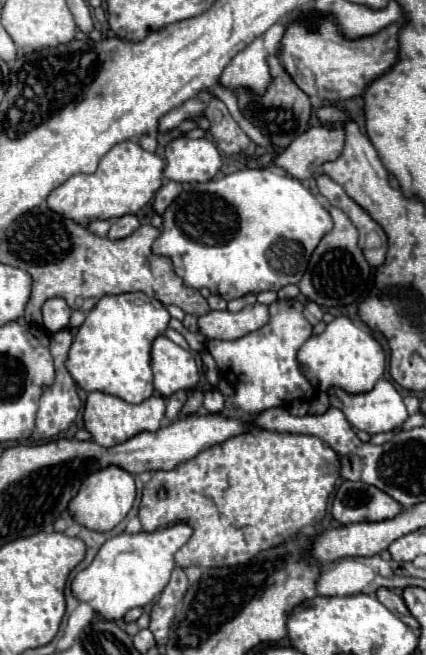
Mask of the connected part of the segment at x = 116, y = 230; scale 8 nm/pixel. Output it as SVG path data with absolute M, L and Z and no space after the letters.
M124 215L124 217L112 221L112 227L110 227L108 239L124 239L124 237L132 235L138 227L140 227L140 223L138 223L136 215Z

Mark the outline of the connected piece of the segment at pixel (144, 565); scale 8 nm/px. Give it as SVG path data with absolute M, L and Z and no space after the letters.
M174 523L152 533L120 533L108 539L90 567L82 569L72 581L72 595L90 603L98 615L110 621L118 621L132 607L144 607L152 603L168 585L170 573L176 567L176 551L192 537L192 527L188 523Z

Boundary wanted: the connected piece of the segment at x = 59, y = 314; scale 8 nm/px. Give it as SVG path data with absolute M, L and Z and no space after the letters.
M54 297L54 299L48 299L42 307L42 315L44 315L44 327L50 331L50 333L56 333L56 331L62 331L66 325L68 325L68 319L70 319L70 313L72 309L68 307L68 303L60 297Z

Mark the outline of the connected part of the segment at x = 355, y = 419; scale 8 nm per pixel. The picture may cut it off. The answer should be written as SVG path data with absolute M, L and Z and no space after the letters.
M380 379L376 383L376 387L372 391L366 391L366 393L346 393L344 389L340 387L330 387L328 389L328 397L330 397L330 405L340 409L346 419L350 421L350 425L354 429L360 429L360 431L366 431L370 435L376 435L376 433L386 433L386 431L392 431L394 427L402 425L408 417L408 411L406 411L406 405L402 401L402 395L396 391L396 387L386 381L386 379Z

